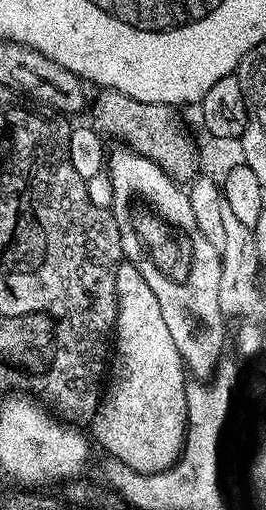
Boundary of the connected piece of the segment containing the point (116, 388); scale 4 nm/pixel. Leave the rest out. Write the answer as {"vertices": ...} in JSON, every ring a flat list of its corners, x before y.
{"vertices":[[122,261,121,267,117,269,115,288,117,289,117,320,115,323,115,357,111,362,111,378,113,374,113,383,110,386,108,383,101,403,97,405,97,411,91,423,91,429,93,429,94,434,92,434,92,437,95,439,95,442,95,437,97,437,97,442,105,449,103,451,106,455,118,457,119,460,123,460,123,464,135,468,135,472,154,474,173,465,179,455,181,455,181,446,185,442,185,383,187,381,187,369,179,356,179,348,175,348,175,340,171,340,171,332,167,328,166,321,163,320,163,312,159,310,159,300,155,300,155,292,151,292,151,287,147,285,147,280,143,280,139,268,135,268,131,262]]}

